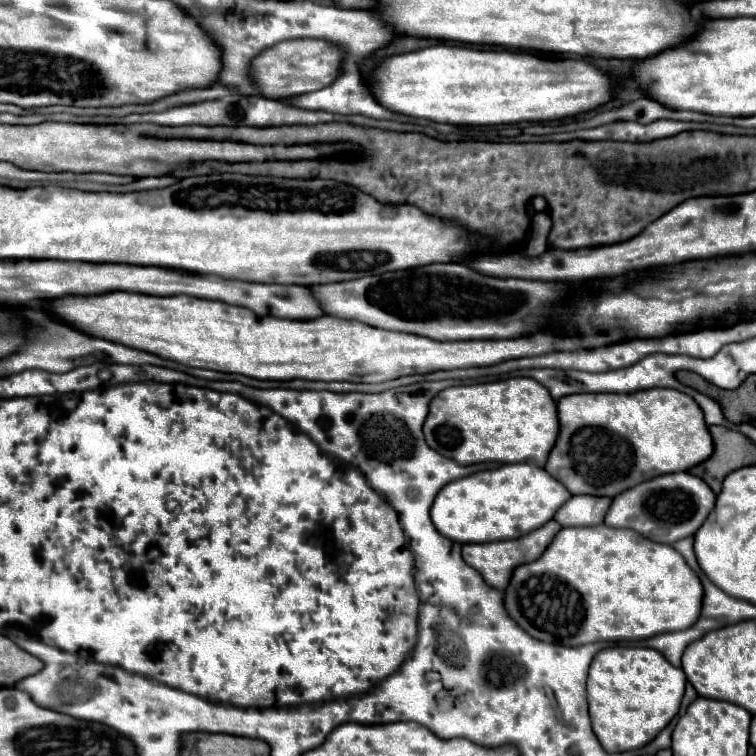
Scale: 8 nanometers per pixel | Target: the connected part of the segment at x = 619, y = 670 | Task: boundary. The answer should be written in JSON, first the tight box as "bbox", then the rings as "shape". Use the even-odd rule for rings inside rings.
{"bbox":[587,648,685,752],"shape":[[[603,648],[595,654],[587,678],[587,704],[593,732],[607,752],[625,752],[649,744],[679,712],[685,674],[653,648]]]}

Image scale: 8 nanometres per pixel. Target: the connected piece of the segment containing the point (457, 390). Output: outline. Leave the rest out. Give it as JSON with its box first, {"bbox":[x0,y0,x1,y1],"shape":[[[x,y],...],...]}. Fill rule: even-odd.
{"bbox":[423,376,559,466],"shape":[[[523,376],[487,384],[453,386],[441,390],[431,400],[423,434],[433,450],[459,464],[497,460],[543,466],[559,434],[557,404],[545,386]]]}

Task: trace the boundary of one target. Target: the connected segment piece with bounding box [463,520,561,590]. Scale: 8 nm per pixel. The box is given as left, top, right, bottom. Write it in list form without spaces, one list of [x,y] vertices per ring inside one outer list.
[[[549,520],[547,524],[543,524],[541,528],[537,528],[535,532],[529,532],[527,536],[521,536],[517,540],[501,540],[501,542],[489,542],[489,544],[463,544],[463,560],[475,568],[483,580],[497,590],[505,590],[511,578],[511,572],[519,566],[519,564],[527,564],[531,560],[537,560],[545,548],[551,544],[551,540],[555,538],[555,534],[561,530],[561,526],[555,520]]]

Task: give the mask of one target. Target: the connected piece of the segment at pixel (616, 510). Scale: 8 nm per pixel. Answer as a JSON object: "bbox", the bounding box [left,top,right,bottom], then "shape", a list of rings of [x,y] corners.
{"bbox":[603,472,715,544],"shape":[[[675,472],[651,478],[613,498],[603,524],[613,528],[631,528],[645,534],[659,544],[673,544],[675,540],[693,536],[715,506],[715,494],[697,476],[689,472]]]}

